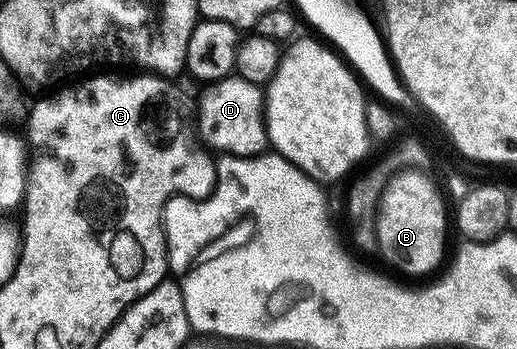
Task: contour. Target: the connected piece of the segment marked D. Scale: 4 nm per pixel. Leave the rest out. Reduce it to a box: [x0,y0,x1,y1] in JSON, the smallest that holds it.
[200,74,269,156]

